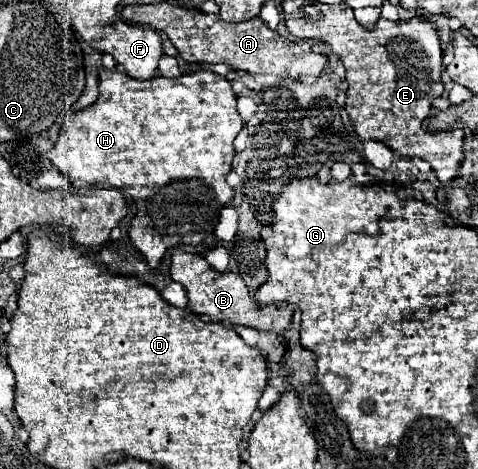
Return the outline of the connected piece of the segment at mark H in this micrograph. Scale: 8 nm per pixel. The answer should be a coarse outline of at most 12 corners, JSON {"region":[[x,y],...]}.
{"region":[[212,71],[100,97],[48,159],[118,187],[156,269],[214,237],[242,129]]}

